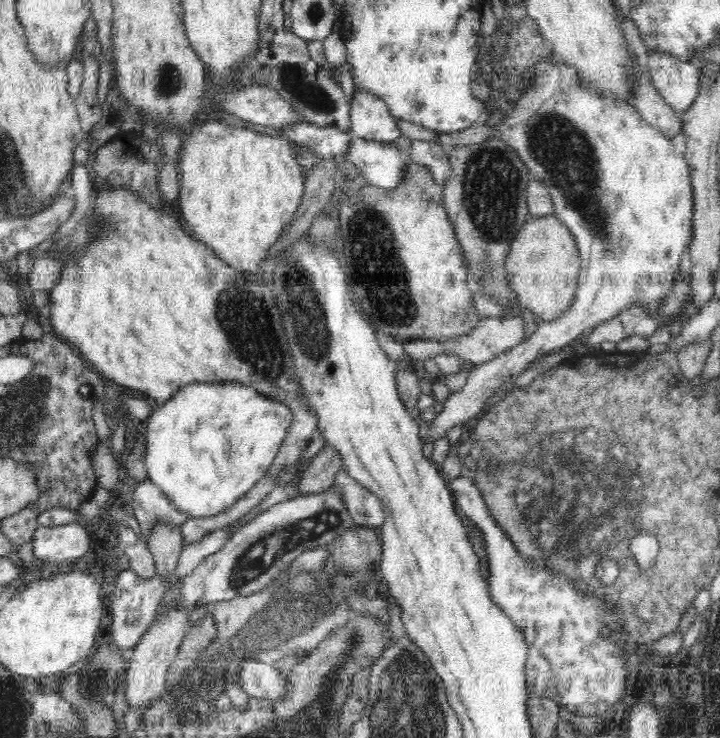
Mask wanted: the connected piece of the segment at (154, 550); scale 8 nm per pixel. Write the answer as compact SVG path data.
M158 522L148 534L147 545L154 559L157 574L172 580L182 554L181 529L165 522Z

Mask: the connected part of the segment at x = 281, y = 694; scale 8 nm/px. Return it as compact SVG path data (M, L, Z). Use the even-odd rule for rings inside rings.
M249 655L244 656L242 661L238 684L250 697L270 701L285 698L287 674Z

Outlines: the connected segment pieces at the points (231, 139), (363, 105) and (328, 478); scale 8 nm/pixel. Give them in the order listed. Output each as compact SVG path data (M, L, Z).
M208 120L195 125L184 139L179 158L179 200L184 227L192 238L206 244L228 266L257 272L268 250L276 244L280 232L292 222L305 189L305 177L293 156L293 145L270 135L260 134L246 127L226 125Z
M356 89L351 99L350 134L366 140L392 143L402 134L388 105L372 92Z
M324 446L302 472L298 486L300 493L312 495L328 490L343 466L340 453L334 447Z

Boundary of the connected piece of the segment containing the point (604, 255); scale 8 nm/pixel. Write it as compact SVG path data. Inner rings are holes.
M553 53L552 57L544 57L538 59L535 65L526 67L523 75L521 76L524 86L521 92L521 97L515 103L509 103L508 110L506 111L505 119L502 119L500 123L494 128L488 130L485 126L468 128L460 132L437 132L440 144L444 145L448 149L451 149L454 145L466 145L466 144L482 144L484 140L501 140L505 142L510 148L516 151L519 159L524 163L524 166L530 171L531 180L539 180L544 183L544 186L548 189L551 196L552 206L551 209L554 212L555 218L562 222L573 235L574 241L577 243L577 248L580 255L580 275L579 284L577 290L574 292L574 302L570 304L570 308L564 311L560 318L552 320L550 322L543 321L537 326L535 333L522 341L518 346L514 346L511 350L504 352L498 358L476 364L474 370L470 372L466 384L457 392L451 393L450 396L442 403L435 414L435 417L431 420L431 424L428 427L426 434L421 438L421 444L424 445L426 440L436 442L440 438L444 438L454 426L464 426L464 424L475 416L480 416L483 413L483 409L489 404L491 394L498 389L506 379L510 376L522 373L523 369L537 363L544 356L559 351L567 345L572 345L578 341L578 335L580 335L586 328L594 327L605 320L614 318L620 311L628 308L633 304L650 304L652 307L657 308L661 302L665 299L666 295L669 294L670 290L675 284L678 272L680 272L680 258L685 247L690 246L692 242L692 236L694 236L694 229L692 229L692 218L694 216L694 201L693 201L693 190L690 178L690 165L686 162L685 156L683 155L679 142L669 139L666 135L662 134L656 127L650 126L641 117L641 114L631 104L628 104L626 100L618 97L610 97L610 95L600 95L596 91L592 91L590 87L584 87L580 83L580 77L578 77L578 71L576 68L568 63L561 62L561 60Z

